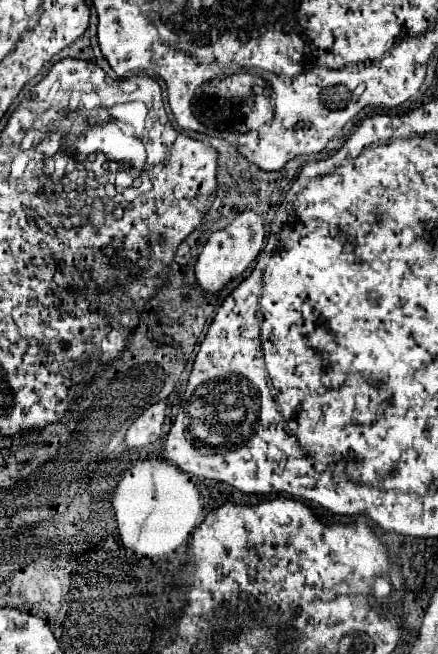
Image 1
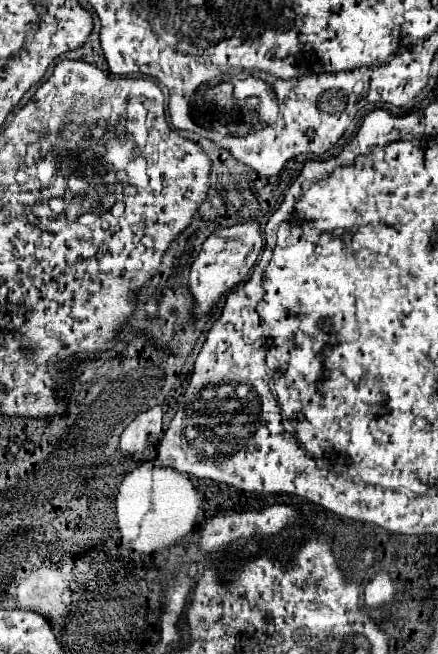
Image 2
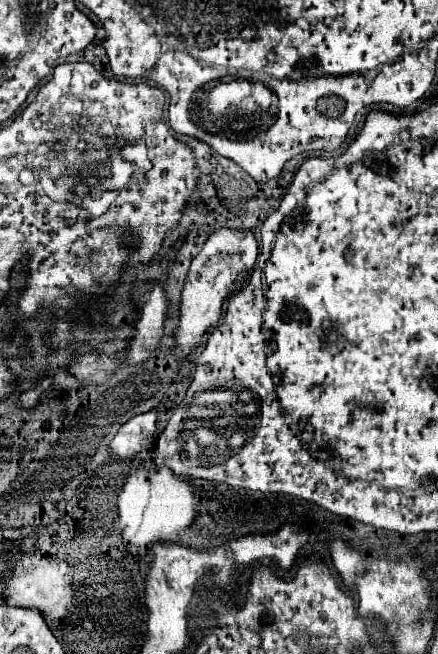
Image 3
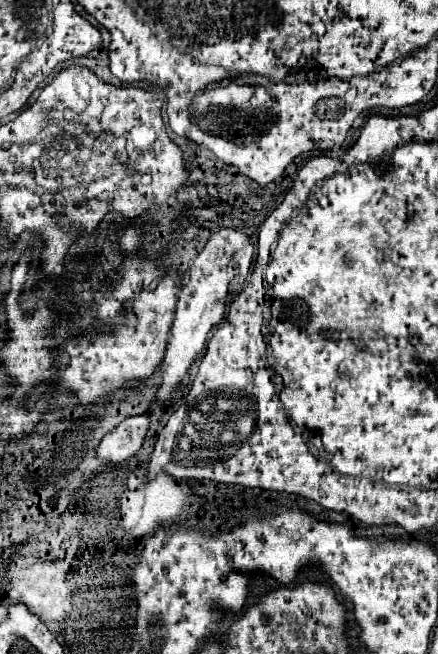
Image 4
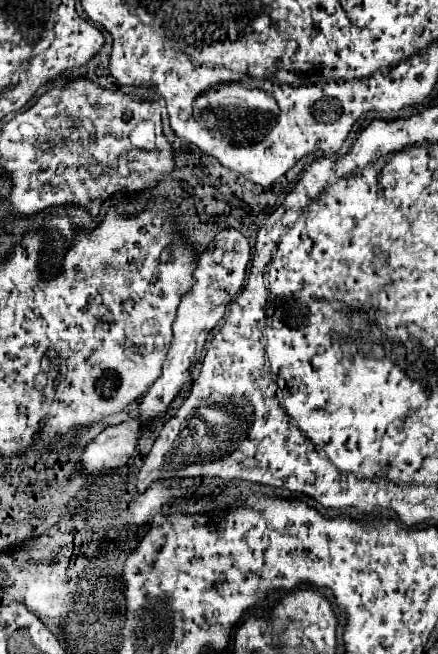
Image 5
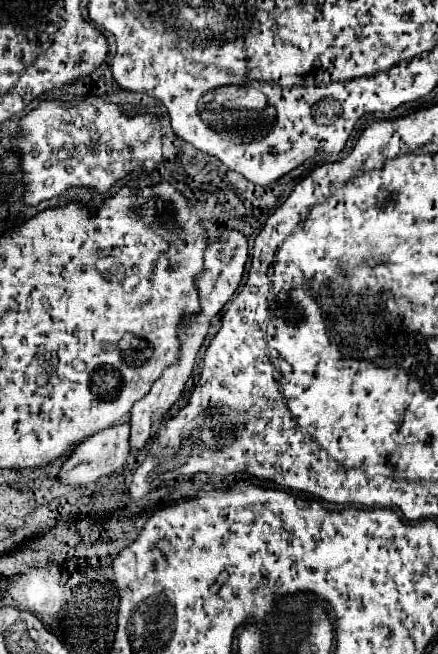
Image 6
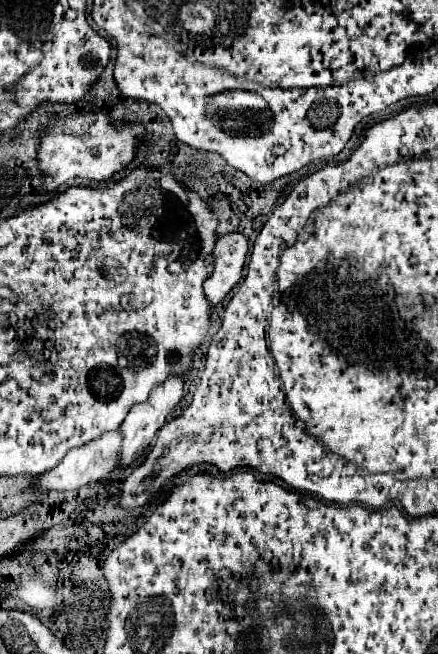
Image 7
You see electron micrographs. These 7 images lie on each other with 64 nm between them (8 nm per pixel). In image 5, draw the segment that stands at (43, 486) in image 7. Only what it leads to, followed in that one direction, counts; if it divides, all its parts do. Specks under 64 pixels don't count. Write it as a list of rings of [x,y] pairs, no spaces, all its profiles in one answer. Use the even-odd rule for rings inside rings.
[[[128,418],[122,424],[106,428],[84,450],[82,456],[84,468],[88,472],[96,472],[124,466],[136,452],[140,432],[142,432],[140,418]]]

